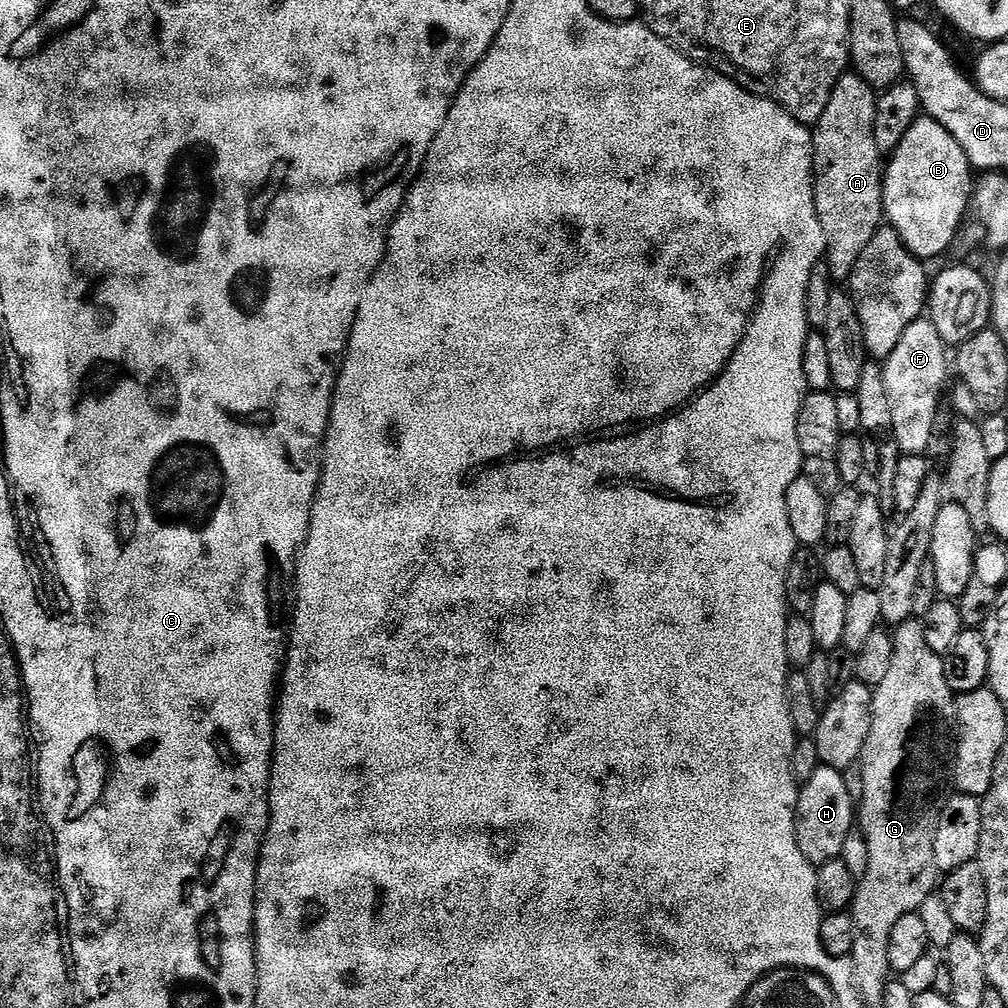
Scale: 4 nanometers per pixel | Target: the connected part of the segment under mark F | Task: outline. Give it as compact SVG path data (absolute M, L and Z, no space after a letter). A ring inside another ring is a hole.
M921 318L906 326L894 354L883 361L886 378L886 398L890 398L892 419L891 439L895 440L901 453L924 454L932 444L936 432L936 411L940 408L940 395L950 372L950 354L944 339L938 334L930 318Z

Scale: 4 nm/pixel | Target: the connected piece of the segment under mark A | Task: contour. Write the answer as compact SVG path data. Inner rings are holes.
M845 74L838 78L838 82L834 86L834 90L830 94L830 102L826 102L826 110L822 110L822 118L812 128L812 179L816 190L816 209L818 210L818 218L822 222L822 230L824 237L828 243L826 249L826 263L833 281L844 282L851 281L852 271L856 269L856 263L860 260L862 250L866 250L866 246L870 242L870 238L874 238L874 234L885 223L884 215L884 170L885 165L882 163L882 154L878 150L878 142L874 142L874 114L876 113L876 102L878 99L877 89L869 86L861 76L855 74Z

